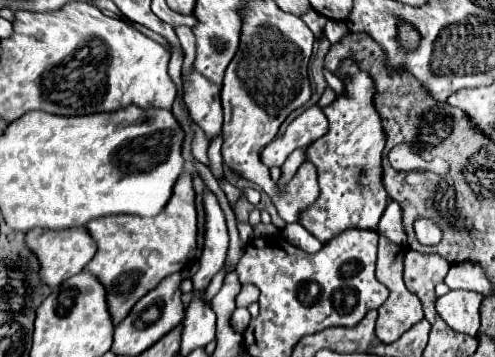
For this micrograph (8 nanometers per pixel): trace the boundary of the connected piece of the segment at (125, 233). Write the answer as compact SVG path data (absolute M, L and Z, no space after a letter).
M183 173L173 187L173 197L169 205L157 217L137 217L137 215L109 215L93 219L87 231L97 243L97 253L85 267L93 273L107 291L107 307L113 325L123 321L131 311L133 303L149 293L163 277L183 269L197 249L197 211L195 193L191 187L191 175Z

